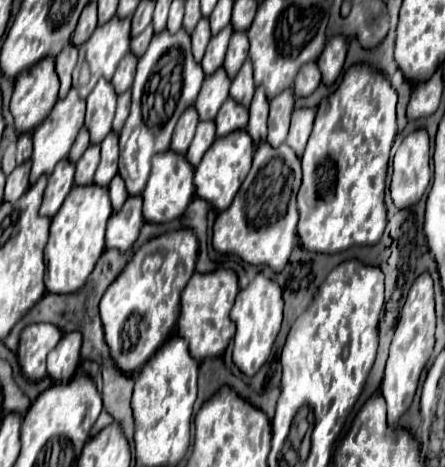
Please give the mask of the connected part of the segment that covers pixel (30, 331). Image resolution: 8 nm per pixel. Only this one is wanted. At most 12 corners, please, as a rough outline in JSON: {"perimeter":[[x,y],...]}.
{"perimeter":[[51,324],[21,332],[17,358],[23,374],[47,376],[45,358],[63,332]]}

